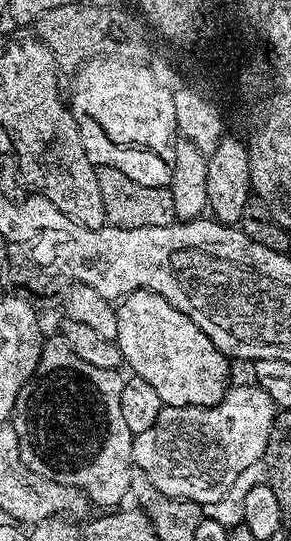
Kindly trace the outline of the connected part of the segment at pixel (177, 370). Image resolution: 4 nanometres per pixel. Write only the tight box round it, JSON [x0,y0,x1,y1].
[116,289,231,406]

